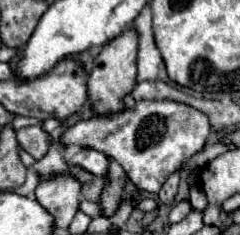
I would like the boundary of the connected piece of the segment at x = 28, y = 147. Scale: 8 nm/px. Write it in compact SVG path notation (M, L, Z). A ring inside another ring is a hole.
M25 127L17 131L17 141L21 145L21 149L25 149L33 159L43 159L43 155L49 151L53 137L43 131L41 127Z

